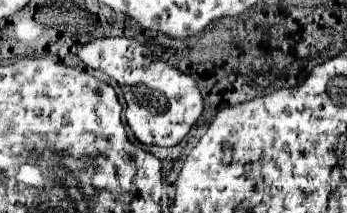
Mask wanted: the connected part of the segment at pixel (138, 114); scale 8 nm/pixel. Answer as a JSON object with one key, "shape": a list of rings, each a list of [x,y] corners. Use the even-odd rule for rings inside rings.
{"shape":[[[126,37],[94,39],[80,49],[78,57],[84,65],[106,73],[122,85],[126,99],[126,121],[136,139],[146,145],[172,147],[180,143],[202,115],[204,103],[194,79],[160,59],[150,59],[138,41]]]}

